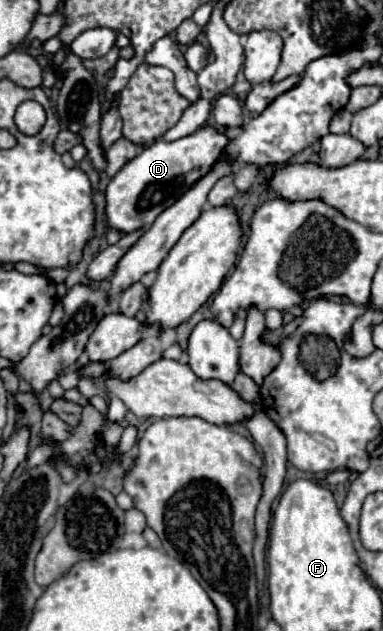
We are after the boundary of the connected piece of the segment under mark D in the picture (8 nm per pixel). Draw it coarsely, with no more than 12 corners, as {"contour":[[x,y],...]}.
{"contour":[[202,126],[156,140],[110,180],[106,220],[148,228],[226,160],[230,138]]}

